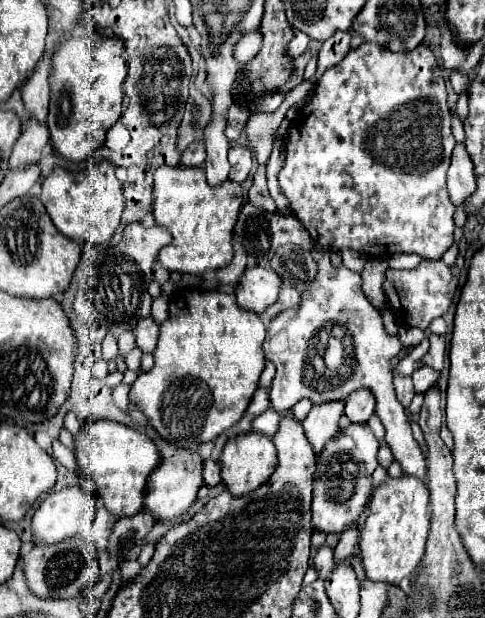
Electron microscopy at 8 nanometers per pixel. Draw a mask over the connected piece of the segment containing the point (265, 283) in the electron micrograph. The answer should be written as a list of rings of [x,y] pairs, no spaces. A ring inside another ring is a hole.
[[[262,266],[248,268],[236,286],[238,306],[242,310],[260,314],[270,304],[276,302],[276,298],[280,294],[280,286],[282,286],[282,280],[278,278],[278,274],[274,270],[262,268]]]

